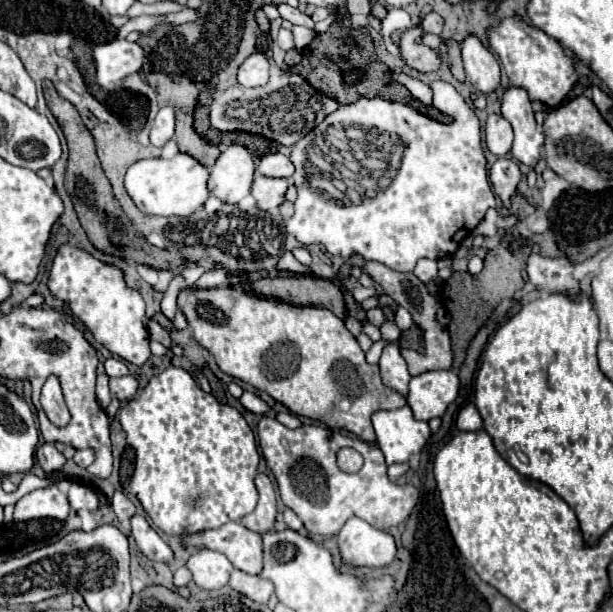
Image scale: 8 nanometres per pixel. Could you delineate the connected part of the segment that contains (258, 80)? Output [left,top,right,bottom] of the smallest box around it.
[237,53,269,87]

